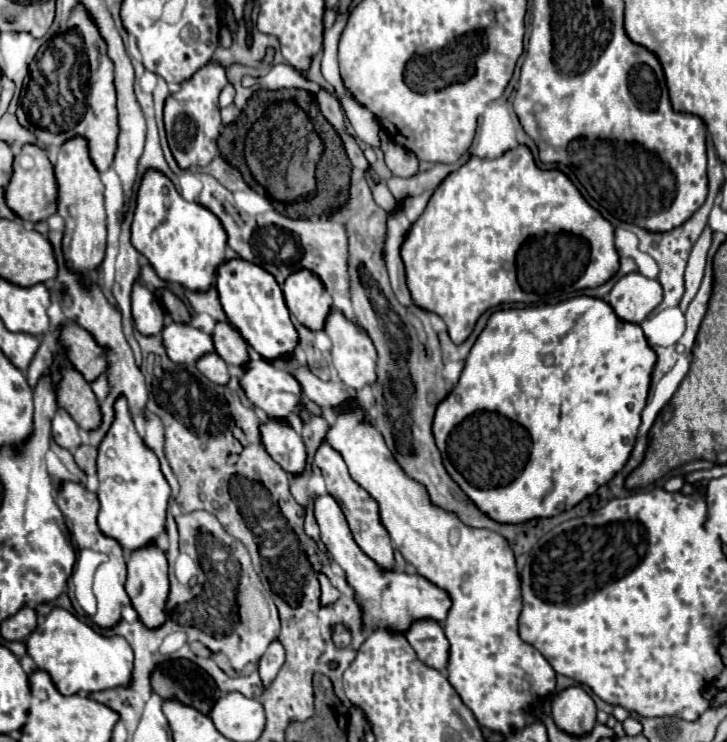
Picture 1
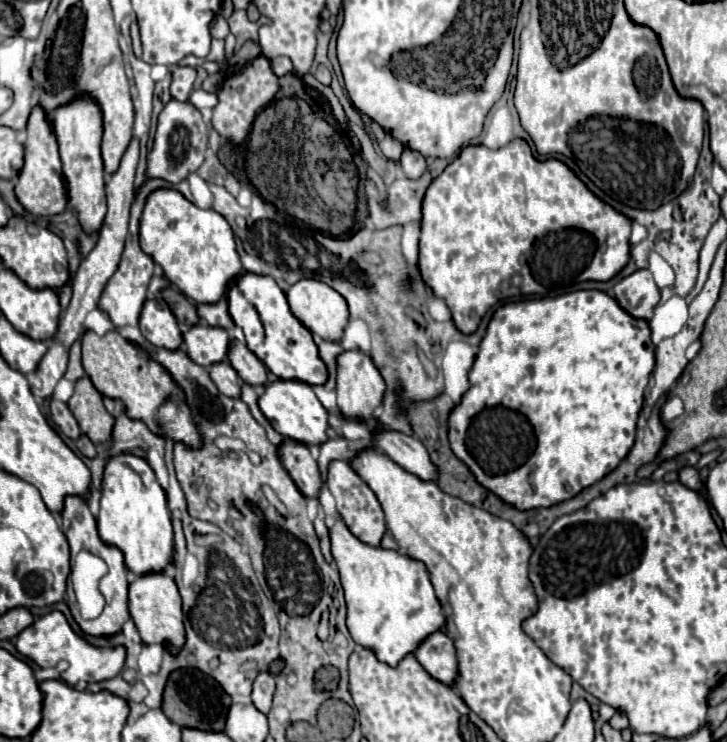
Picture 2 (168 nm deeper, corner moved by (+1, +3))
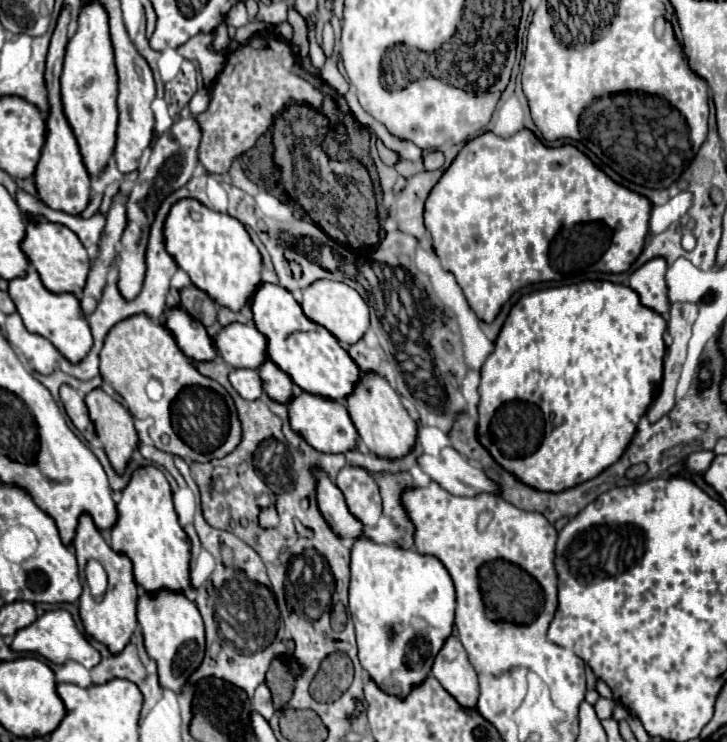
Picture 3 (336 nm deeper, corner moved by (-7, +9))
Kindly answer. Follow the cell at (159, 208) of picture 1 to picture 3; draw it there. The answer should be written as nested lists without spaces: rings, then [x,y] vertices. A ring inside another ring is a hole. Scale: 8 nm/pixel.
[[[192,198],[180,200],[166,218],[164,236],[166,250],[174,256],[176,264],[192,278],[194,286],[210,294],[220,306],[234,312],[242,310],[262,284],[262,256],[246,228],[228,214],[214,212]]]

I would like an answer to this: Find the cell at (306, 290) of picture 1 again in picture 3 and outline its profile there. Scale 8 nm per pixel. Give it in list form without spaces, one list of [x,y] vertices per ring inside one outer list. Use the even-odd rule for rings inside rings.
[[[316,280],[314,284],[310,284],[304,290],[304,298],[302,298],[300,306],[312,322],[316,322],[316,324],[324,326],[328,332],[332,332],[342,346],[356,344],[370,326],[370,310],[368,310],[366,300],[344,282]]]

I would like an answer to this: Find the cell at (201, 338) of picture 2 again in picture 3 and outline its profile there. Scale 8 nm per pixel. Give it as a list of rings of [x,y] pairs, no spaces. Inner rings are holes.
[[[230,324],[214,336],[218,354],[234,368],[258,370],[266,360],[266,336],[246,324]]]

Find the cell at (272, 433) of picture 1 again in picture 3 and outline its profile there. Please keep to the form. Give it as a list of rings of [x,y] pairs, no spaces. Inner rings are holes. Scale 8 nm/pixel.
[[[316,470],[316,478],[318,478],[318,508],[326,518],[328,526],[342,540],[360,538],[364,532],[362,522],[348,510],[344,494],[322,470]]]

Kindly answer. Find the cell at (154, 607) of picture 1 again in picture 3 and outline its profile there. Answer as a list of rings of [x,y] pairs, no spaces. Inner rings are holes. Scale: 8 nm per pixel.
[[[162,590],[156,596],[142,594],[138,600],[138,622],[144,634],[146,652],[158,666],[160,686],[180,694],[190,674],[194,674],[202,664],[206,650],[204,622],[196,604],[192,604],[184,594],[174,594],[168,590]]]

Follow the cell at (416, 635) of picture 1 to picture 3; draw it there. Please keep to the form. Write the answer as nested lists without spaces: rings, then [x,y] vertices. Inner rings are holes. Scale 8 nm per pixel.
[[[450,636],[438,652],[432,676],[442,688],[464,708],[476,708],[478,702],[478,678],[468,662],[468,654],[456,636]]]

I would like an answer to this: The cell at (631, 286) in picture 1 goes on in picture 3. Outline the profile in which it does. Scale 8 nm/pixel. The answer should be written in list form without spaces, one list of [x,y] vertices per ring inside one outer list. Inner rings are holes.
[[[652,258],[630,276],[630,288],[638,292],[640,302],[662,316],[666,316],[670,310],[664,274],[666,274],[666,260]]]

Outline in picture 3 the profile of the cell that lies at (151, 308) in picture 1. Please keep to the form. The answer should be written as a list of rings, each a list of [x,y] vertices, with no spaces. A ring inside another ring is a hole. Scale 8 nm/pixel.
[[[180,308],[168,310],[166,326],[172,330],[180,350],[188,358],[192,358],[196,362],[212,362],[216,358],[214,340],[210,338],[210,334],[202,326],[202,322],[190,318],[190,314],[186,314],[184,310],[180,310]]]

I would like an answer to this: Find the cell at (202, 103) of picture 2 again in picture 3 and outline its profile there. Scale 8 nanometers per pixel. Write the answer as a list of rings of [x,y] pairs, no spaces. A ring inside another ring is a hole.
[[[206,88],[198,90],[198,92],[192,96],[192,100],[188,102],[188,110],[190,110],[190,114],[192,114],[192,116],[198,116],[198,114],[202,114],[202,112],[208,108],[208,102],[210,102],[210,94],[206,96],[204,92],[206,92]]]

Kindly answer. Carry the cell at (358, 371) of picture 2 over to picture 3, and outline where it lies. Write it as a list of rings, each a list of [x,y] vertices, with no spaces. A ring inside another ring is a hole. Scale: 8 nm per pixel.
[[[362,374],[358,386],[346,398],[346,406],[360,438],[364,440],[364,444],[372,454],[386,460],[396,460],[406,456],[414,448],[418,424],[410,418],[406,408],[402,406],[402,400],[396,394],[396,390],[380,374]]]

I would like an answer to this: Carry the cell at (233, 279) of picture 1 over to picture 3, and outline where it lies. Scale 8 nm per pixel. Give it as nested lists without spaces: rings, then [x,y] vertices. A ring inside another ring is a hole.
[[[260,284],[250,306],[256,328],[268,338],[270,360],[282,368],[296,386],[330,400],[340,400],[352,394],[360,380],[360,368],[324,326],[318,326],[304,316],[300,304],[288,290],[276,284]]]

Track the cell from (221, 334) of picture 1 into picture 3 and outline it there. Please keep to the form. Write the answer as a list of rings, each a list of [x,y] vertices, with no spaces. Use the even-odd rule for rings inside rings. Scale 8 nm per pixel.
[[[266,360],[258,372],[264,382],[264,392],[270,396],[270,400],[288,404],[294,394],[292,378],[286,372],[282,372],[278,366],[274,366],[274,362],[270,362],[270,360]]]

